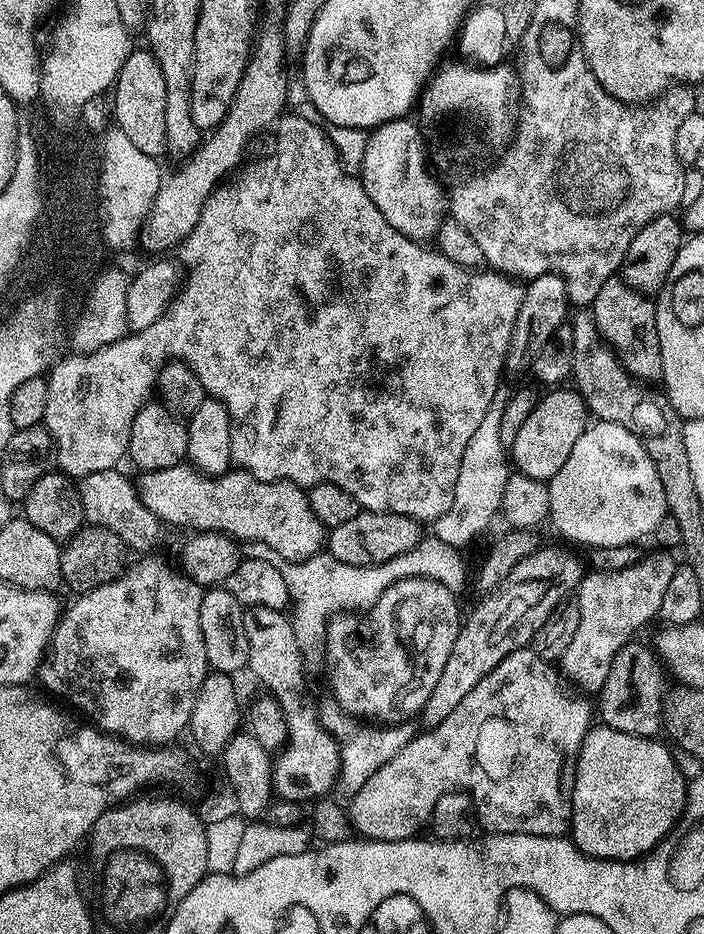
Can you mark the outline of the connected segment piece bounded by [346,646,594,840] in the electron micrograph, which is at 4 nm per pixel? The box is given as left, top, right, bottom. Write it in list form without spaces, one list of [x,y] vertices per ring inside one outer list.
[[[522,647],[514,650],[508,657],[503,658],[498,666],[492,670],[464,698],[450,716],[446,718],[436,728],[430,728],[414,735],[408,745],[402,747],[398,754],[379,767],[366,782],[362,783],[362,788],[350,796],[350,802],[346,808],[346,813],[351,821],[351,827],[355,829],[361,837],[370,840],[410,840],[417,835],[420,827],[427,825],[432,819],[434,806],[438,806],[438,798],[450,790],[463,790],[472,797],[476,807],[476,819],[479,827],[485,833],[501,832],[502,834],[534,834],[535,836],[564,836],[569,831],[572,823],[572,791],[574,790],[574,778],[576,777],[576,755],[584,736],[587,734],[594,716],[588,713],[588,708],[584,704],[568,704],[564,697],[564,692],[560,689],[561,681],[552,674],[553,665],[549,661],[542,659],[540,655],[532,651],[531,647]]]

